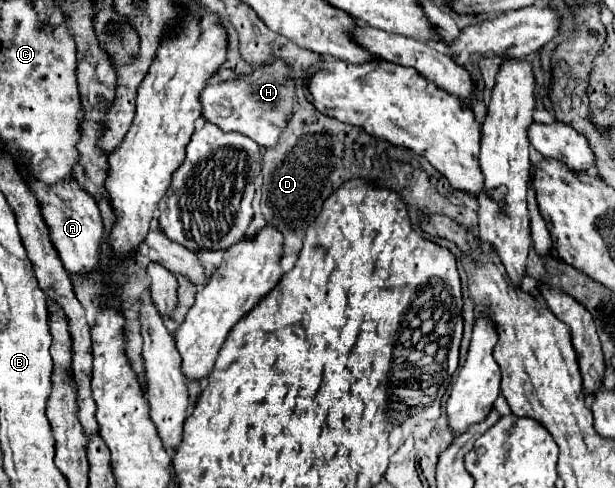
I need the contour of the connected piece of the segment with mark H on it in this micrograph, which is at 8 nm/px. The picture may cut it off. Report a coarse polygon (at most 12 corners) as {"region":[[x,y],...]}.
{"region":[[283,61],[209,81],[201,115],[273,147],[295,107]]}

